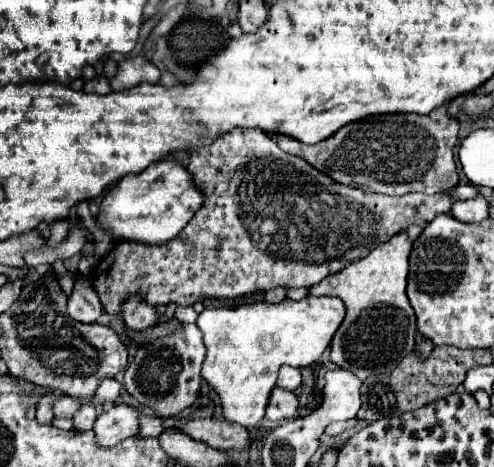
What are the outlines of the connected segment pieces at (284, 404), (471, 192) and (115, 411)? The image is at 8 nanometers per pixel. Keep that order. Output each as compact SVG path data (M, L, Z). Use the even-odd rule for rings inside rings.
M274 387L270 393L270 401L266 407L266 419L272 423L280 423L298 413L298 397L292 391L284 391Z
M458 185L458 187L450 193L452 199L472 199L472 197L476 197L476 195L478 195L478 189L472 187L472 185Z
M114 405L110 411L104 411L92 427L96 435L96 445L114 447L118 445L118 441L134 437L138 433L138 415L140 411L128 405Z

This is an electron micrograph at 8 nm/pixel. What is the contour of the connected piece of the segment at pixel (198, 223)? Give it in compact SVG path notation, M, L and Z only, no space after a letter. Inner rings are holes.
M234 129L220 135L212 145L194 149L188 169L204 195L204 205L180 235L162 245L120 241L108 253L108 259L102 257L98 261L94 291L108 315L120 315L122 303L130 295L142 295L146 303L162 307L170 303L194 305L202 299L234 299L274 287L312 287L324 277L366 257L392 235L406 231L410 225L426 225L436 215L450 213L452 209L452 199L446 193L388 197L340 185L310 167L304 159L284 153L278 143L260 129Z

